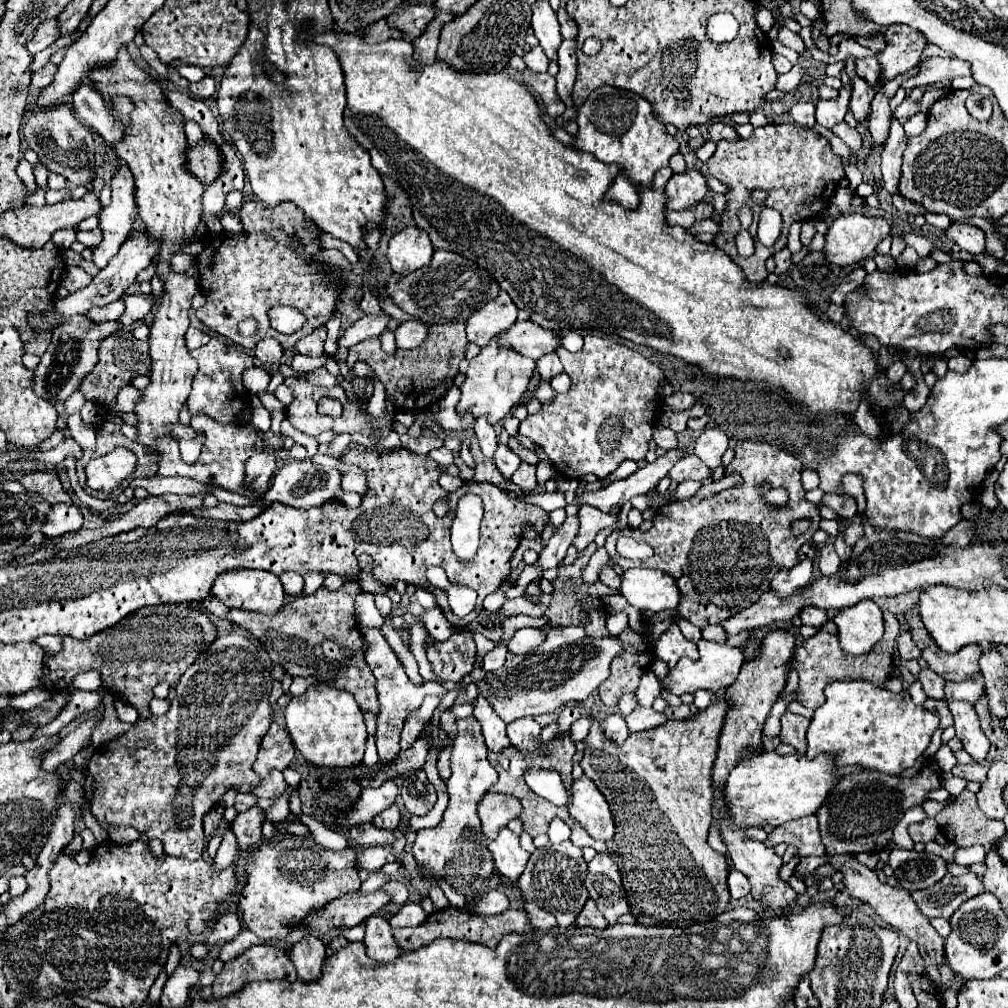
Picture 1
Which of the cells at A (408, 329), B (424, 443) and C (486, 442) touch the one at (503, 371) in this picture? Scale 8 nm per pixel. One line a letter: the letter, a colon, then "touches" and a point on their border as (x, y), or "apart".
A: apart
B: apart
C: touches (486, 419)

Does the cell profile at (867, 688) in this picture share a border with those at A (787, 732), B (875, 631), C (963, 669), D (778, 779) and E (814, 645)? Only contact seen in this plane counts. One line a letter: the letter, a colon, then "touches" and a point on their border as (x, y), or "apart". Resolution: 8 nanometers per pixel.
A: touches (805, 736)
B: apart
C: apart
D: touches (823, 753)
E: touches (846, 680)

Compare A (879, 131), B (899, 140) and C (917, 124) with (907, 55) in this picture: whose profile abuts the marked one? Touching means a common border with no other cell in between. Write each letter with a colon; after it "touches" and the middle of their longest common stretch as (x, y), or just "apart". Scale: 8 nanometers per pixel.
A: touches (897, 76)
B: apart
C: apart

